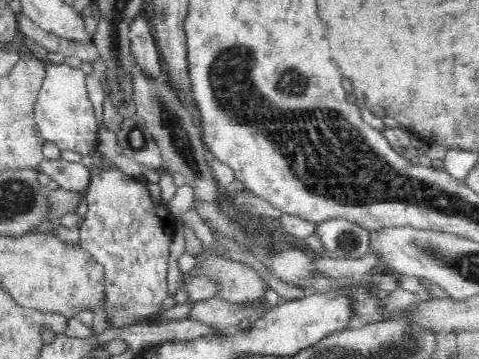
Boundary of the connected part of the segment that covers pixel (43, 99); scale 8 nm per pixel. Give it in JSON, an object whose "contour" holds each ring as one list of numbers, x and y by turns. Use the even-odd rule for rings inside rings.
{"contour":[[44,64,46,71,38,97,34,102,33,117,42,138,54,142,60,150,70,150,81,155,92,154,97,140,94,107,88,98,86,74,68,64]]}

